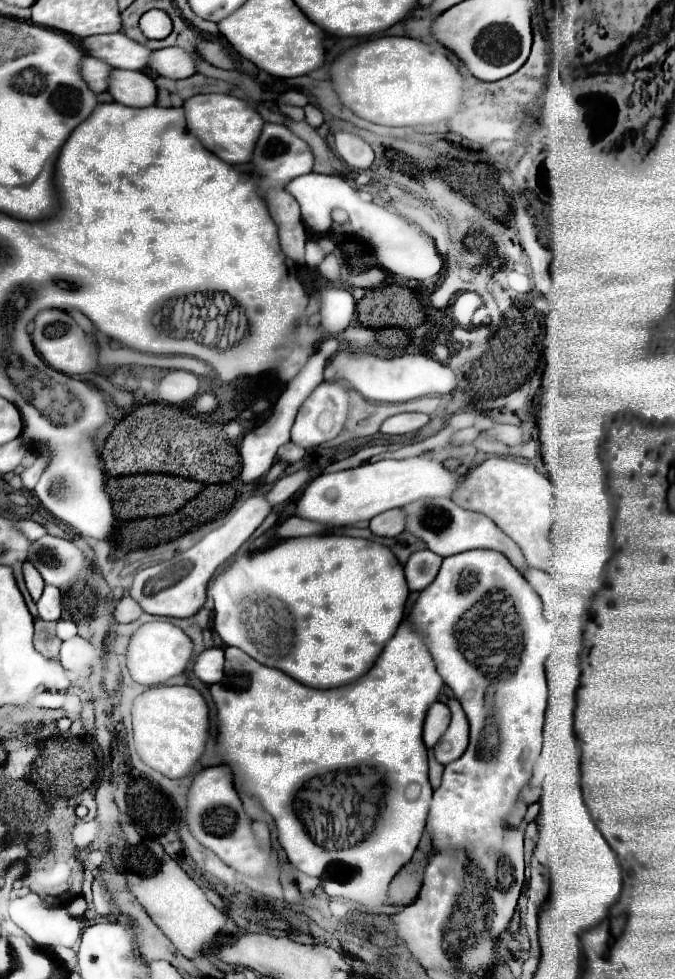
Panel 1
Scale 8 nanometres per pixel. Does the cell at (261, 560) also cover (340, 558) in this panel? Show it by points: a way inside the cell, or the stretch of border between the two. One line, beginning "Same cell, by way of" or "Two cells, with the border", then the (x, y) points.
Same cell, by way of (320, 551), (331, 560)

